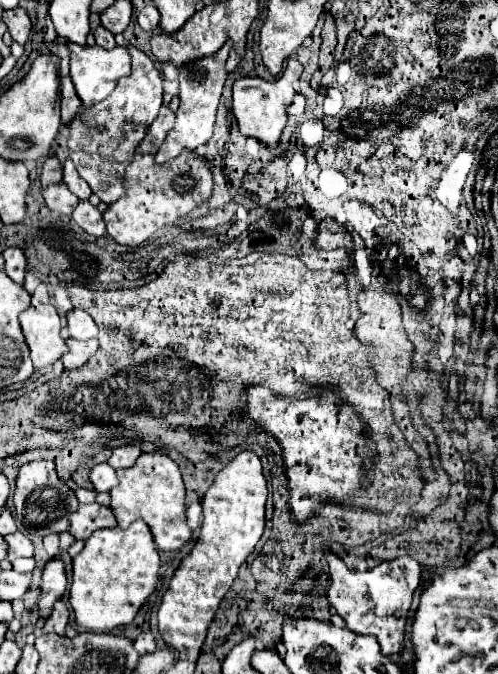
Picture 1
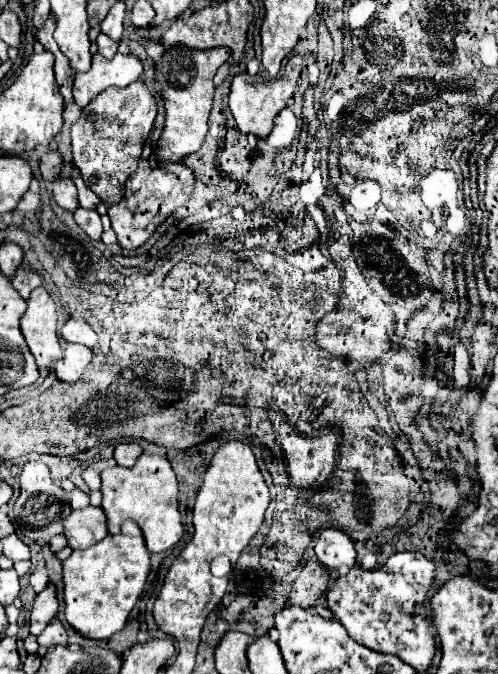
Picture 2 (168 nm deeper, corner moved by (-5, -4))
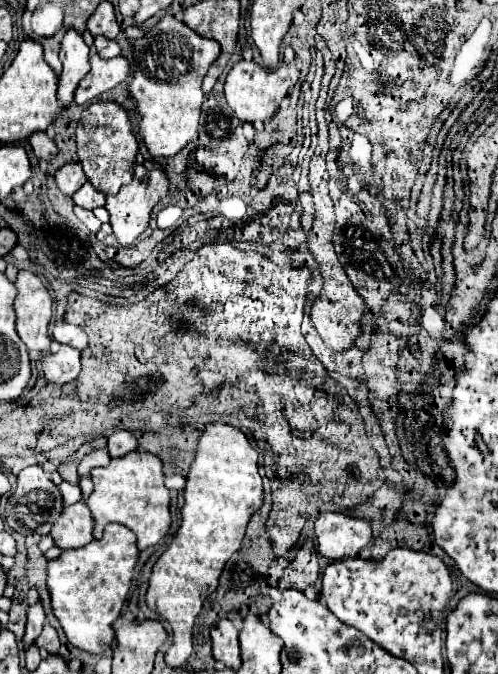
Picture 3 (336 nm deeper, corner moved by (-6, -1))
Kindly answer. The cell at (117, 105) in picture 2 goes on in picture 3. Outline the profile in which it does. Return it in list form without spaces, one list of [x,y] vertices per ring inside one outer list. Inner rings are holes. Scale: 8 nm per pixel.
[[[96,101],[82,111],[76,127],[78,163],[82,165],[88,181],[104,195],[116,195],[122,185],[132,181],[134,161],[138,155],[138,139],[130,111],[116,101]]]

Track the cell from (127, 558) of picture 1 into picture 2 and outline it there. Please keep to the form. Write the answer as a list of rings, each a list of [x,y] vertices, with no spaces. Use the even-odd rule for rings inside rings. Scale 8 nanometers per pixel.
[[[125,522],[125,532],[117,536],[107,536],[101,542],[93,544],[87,550],[73,550],[73,554],[63,560],[63,600],[65,600],[65,618],[69,626],[89,640],[107,640],[111,634],[123,630],[137,598],[143,592],[149,574],[149,552],[143,544],[143,534],[137,524]]]

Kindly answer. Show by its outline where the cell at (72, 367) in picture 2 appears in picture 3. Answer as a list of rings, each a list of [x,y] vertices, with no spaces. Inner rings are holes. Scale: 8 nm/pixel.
[[[62,345],[58,353],[42,357],[40,363],[42,363],[44,377],[56,385],[64,385],[64,383],[74,381],[82,369],[80,351],[70,345]]]

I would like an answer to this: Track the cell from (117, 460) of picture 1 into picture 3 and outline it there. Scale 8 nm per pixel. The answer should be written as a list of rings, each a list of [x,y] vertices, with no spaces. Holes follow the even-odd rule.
[[[116,431],[108,437],[108,453],[110,457],[124,457],[138,447],[136,437],[130,431]]]

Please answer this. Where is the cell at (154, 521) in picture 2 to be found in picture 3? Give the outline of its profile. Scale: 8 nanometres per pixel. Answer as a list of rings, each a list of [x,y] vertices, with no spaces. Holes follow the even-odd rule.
[[[132,451],[122,459],[112,459],[106,467],[92,469],[94,491],[86,499],[96,521],[94,539],[102,537],[108,523],[122,523],[138,537],[138,549],[144,551],[158,545],[170,531],[170,491],[164,485],[164,463],[160,457],[146,451]]]

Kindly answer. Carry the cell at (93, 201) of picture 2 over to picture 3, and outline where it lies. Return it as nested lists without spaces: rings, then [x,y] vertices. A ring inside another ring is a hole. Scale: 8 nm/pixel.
[[[88,181],[72,195],[72,199],[76,205],[80,205],[84,209],[96,209],[106,203],[106,195],[100,193],[98,189],[94,189],[92,183],[88,183]]]

